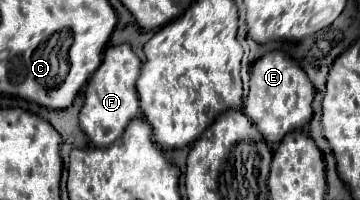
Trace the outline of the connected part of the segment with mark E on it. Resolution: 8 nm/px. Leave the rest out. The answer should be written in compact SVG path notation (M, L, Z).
M272 50L258 58L250 68L250 90L244 100L244 114L256 122L268 142L280 142L288 130L304 128L312 118L314 88L298 62L282 50Z

